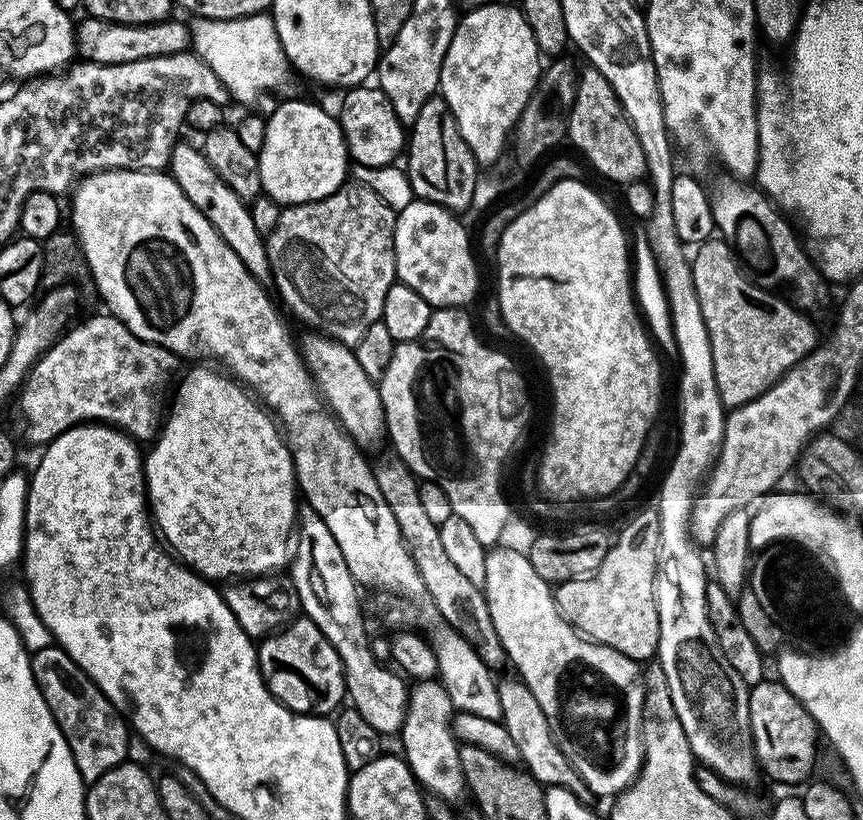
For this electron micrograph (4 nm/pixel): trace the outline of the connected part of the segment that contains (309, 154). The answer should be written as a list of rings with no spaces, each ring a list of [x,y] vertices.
[[[288,100],[280,104],[267,117],[265,141],[259,150],[260,173],[262,174],[262,192],[281,206],[305,204],[326,198],[344,187],[348,176],[350,157],[342,126],[335,115],[324,108],[311,104],[308,100]]]

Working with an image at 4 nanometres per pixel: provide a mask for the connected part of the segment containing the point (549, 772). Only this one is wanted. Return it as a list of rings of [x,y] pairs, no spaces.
[[[509,674],[505,680],[501,679],[497,683],[498,702],[502,706],[500,720],[510,737],[514,738],[514,743],[518,746],[520,755],[519,763],[531,774],[541,786],[553,788],[562,786],[568,788],[580,800],[587,801],[590,793],[584,784],[584,779],[574,770],[574,766],[562,754],[558,742],[552,733],[550,722],[546,714],[542,714],[542,706],[538,706],[538,698],[530,694],[530,686],[526,686],[523,680],[515,675]]]

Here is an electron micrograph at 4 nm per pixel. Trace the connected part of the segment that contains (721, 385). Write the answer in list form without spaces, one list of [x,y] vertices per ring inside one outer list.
[[[723,239],[708,240],[705,244],[699,245],[695,252],[691,257],[694,290],[698,290],[698,306],[702,306],[702,318],[710,334],[710,350],[714,354],[714,382],[718,382],[718,394],[725,409],[740,408],[784,379],[785,374],[802,357],[817,347],[818,336],[816,340],[816,328],[812,325],[813,317],[801,312],[787,299],[784,301],[771,296],[768,293],[771,291],[767,287],[757,286],[755,283],[752,285],[740,273],[741,265],[733,249]]]

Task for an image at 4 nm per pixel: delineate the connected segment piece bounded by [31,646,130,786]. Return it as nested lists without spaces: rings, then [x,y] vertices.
[[[53,646],[46,650],[38,650],[31,653],[31,657],[32,673],[40,688],[42,698],[46,702],[54,722],[60,727],[66,738],[66,746],[70,746],[70,754],[74,754],[74,766],[78,766],[78,774],[84,779],[85,785],[91,786],[98,778],[102,778],[102,774],[114,770],[129,759],[130,725],[122,713],[108,701],[106,694],[102,694],[102,690],[98,690],[94,681],[65,654],[63,648]]]

